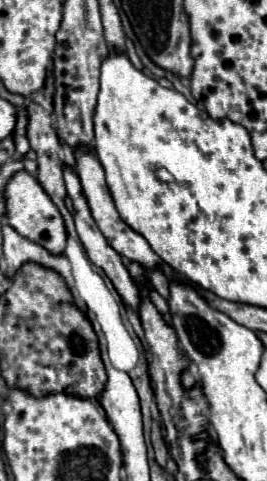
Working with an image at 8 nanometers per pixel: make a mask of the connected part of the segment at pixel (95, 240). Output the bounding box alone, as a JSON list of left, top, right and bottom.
[65,166,141,316]

